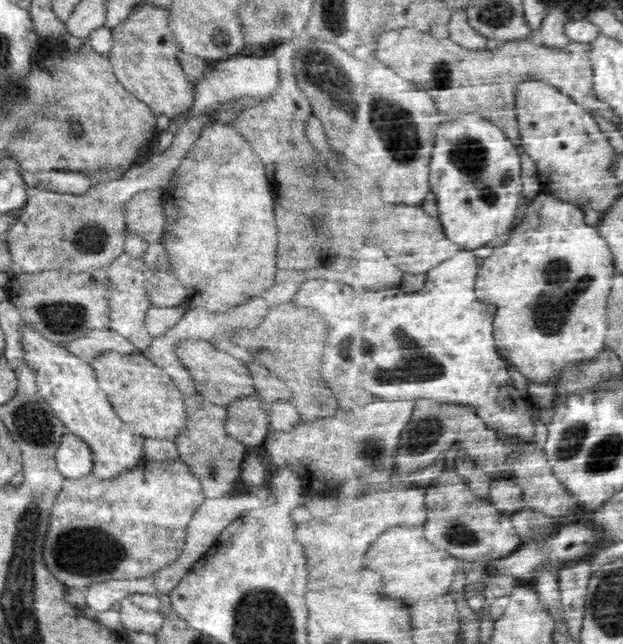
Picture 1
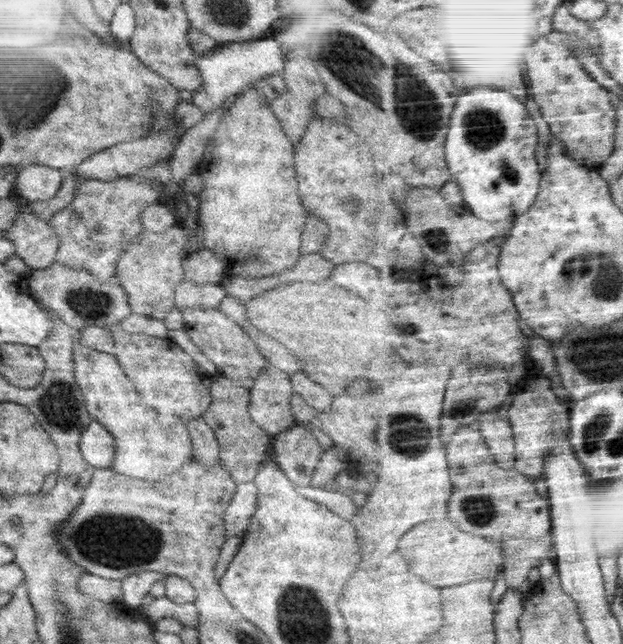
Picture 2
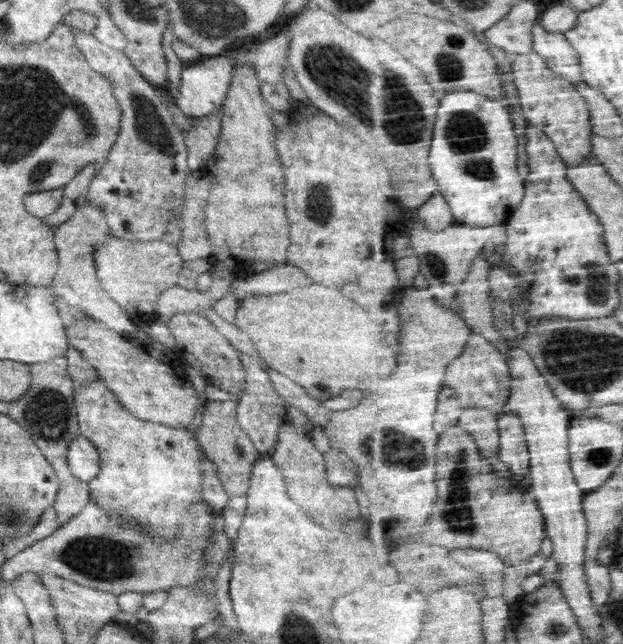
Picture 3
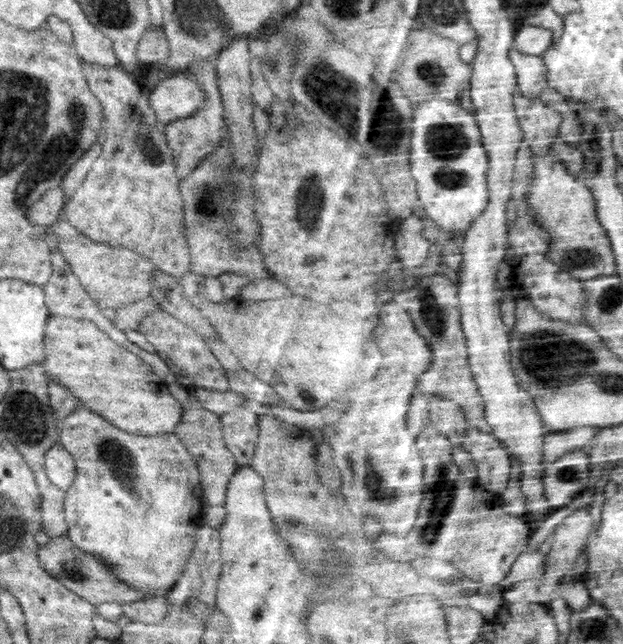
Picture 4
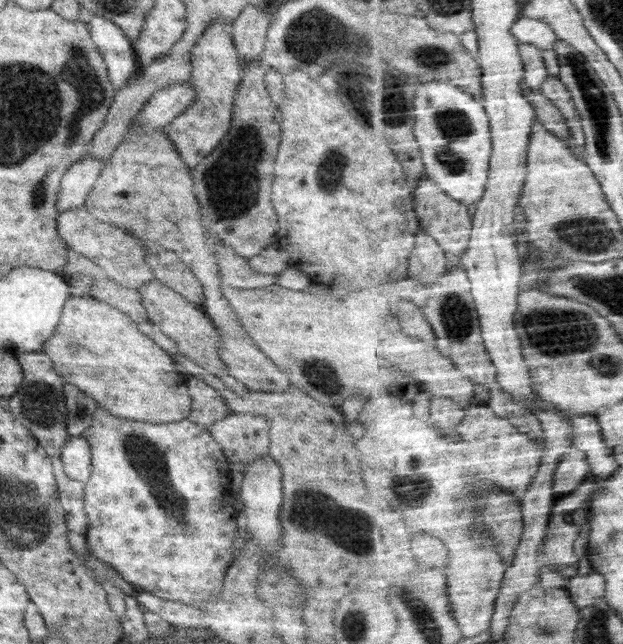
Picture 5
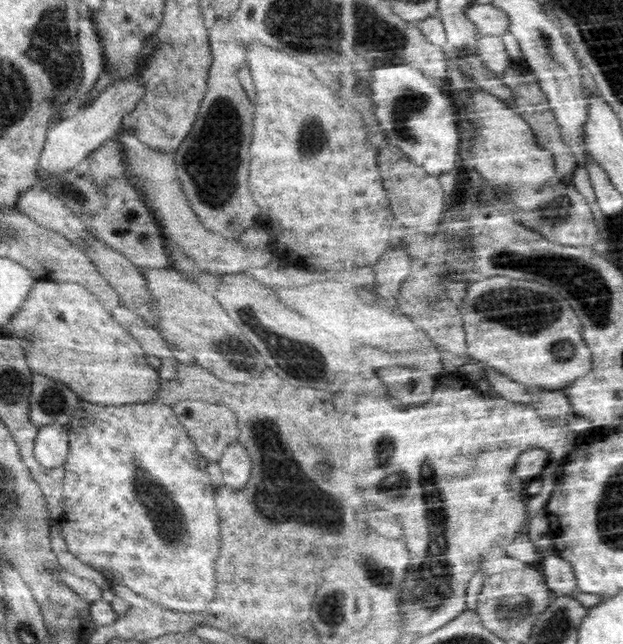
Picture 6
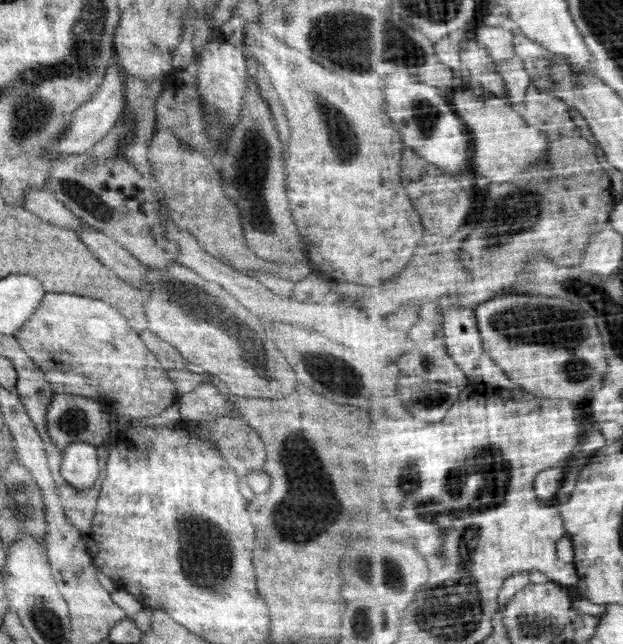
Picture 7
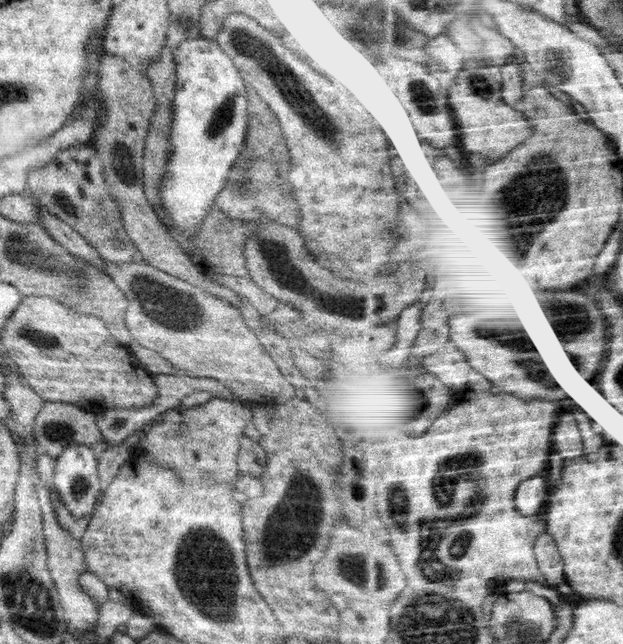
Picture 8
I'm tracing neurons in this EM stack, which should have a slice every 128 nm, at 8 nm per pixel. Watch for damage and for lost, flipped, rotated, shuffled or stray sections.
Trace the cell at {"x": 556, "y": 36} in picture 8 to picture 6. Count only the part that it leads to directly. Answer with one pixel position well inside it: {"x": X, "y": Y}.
{"x": 608, "y": 140}

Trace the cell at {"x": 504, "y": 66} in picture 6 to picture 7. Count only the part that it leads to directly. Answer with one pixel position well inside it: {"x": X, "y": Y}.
{"x": 518, "y": 79}

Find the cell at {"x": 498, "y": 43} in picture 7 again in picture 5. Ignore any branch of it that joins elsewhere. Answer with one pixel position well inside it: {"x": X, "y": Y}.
{"x": 536, "y": 32}

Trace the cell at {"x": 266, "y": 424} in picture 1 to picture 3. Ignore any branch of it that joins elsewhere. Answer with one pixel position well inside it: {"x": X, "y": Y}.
{"x": 261, "y": 412}

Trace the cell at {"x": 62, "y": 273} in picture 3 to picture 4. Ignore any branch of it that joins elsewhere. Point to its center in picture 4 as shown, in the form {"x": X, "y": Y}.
{"x": 65, "y": 296}

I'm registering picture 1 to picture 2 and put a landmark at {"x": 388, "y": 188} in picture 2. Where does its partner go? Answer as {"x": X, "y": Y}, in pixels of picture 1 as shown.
{"x": 363, "y": 206}

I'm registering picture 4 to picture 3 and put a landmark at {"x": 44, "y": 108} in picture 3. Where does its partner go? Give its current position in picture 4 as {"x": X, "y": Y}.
{"x": 31, "y": 116}

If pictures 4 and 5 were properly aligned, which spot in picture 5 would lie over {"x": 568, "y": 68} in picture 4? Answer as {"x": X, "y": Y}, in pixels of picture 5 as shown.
{"x": 581, "y": 53}

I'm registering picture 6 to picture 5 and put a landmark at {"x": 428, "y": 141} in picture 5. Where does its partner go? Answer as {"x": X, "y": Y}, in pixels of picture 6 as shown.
{"x": 399, "y": 124}

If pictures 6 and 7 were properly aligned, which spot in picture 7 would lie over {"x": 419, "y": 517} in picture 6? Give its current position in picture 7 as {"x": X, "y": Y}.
{"x": 446, "y": 534}

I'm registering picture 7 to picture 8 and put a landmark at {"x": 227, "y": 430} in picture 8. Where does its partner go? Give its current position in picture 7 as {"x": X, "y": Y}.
{"x": 231, "y": 426}

